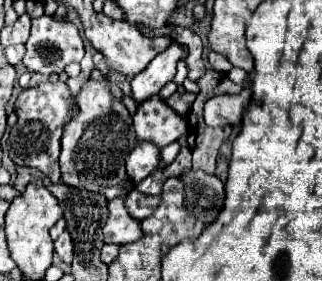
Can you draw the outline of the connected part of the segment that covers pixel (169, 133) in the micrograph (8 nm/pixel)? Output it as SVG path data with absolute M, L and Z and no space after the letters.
M150 97L150 101L144 101L138 105L136 115L136 139L150 141L158 149L174 143L180 135L186 135L186 121L174 113L160 97Z

